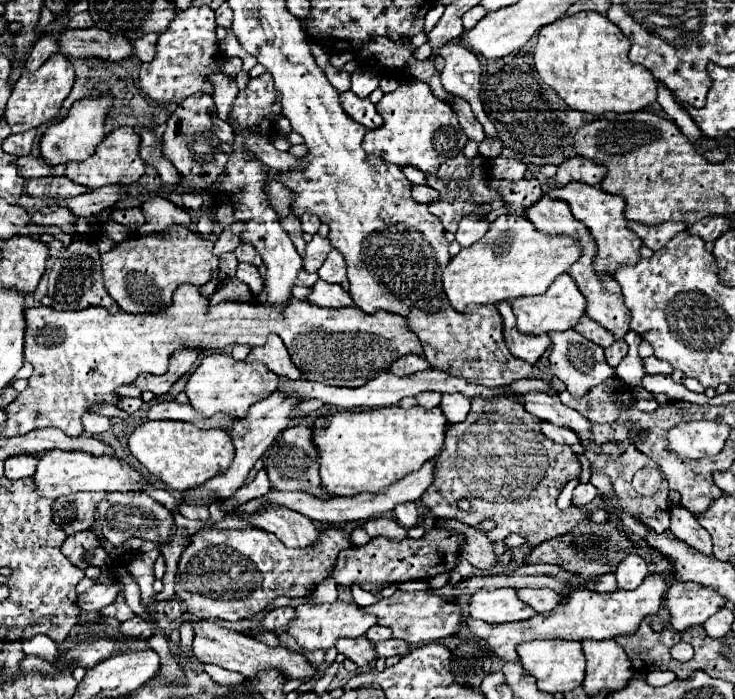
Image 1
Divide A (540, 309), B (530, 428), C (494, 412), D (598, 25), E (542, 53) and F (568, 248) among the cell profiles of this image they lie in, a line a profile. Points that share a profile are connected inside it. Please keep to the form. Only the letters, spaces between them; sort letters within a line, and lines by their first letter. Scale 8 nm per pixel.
A
B C
D E
F

